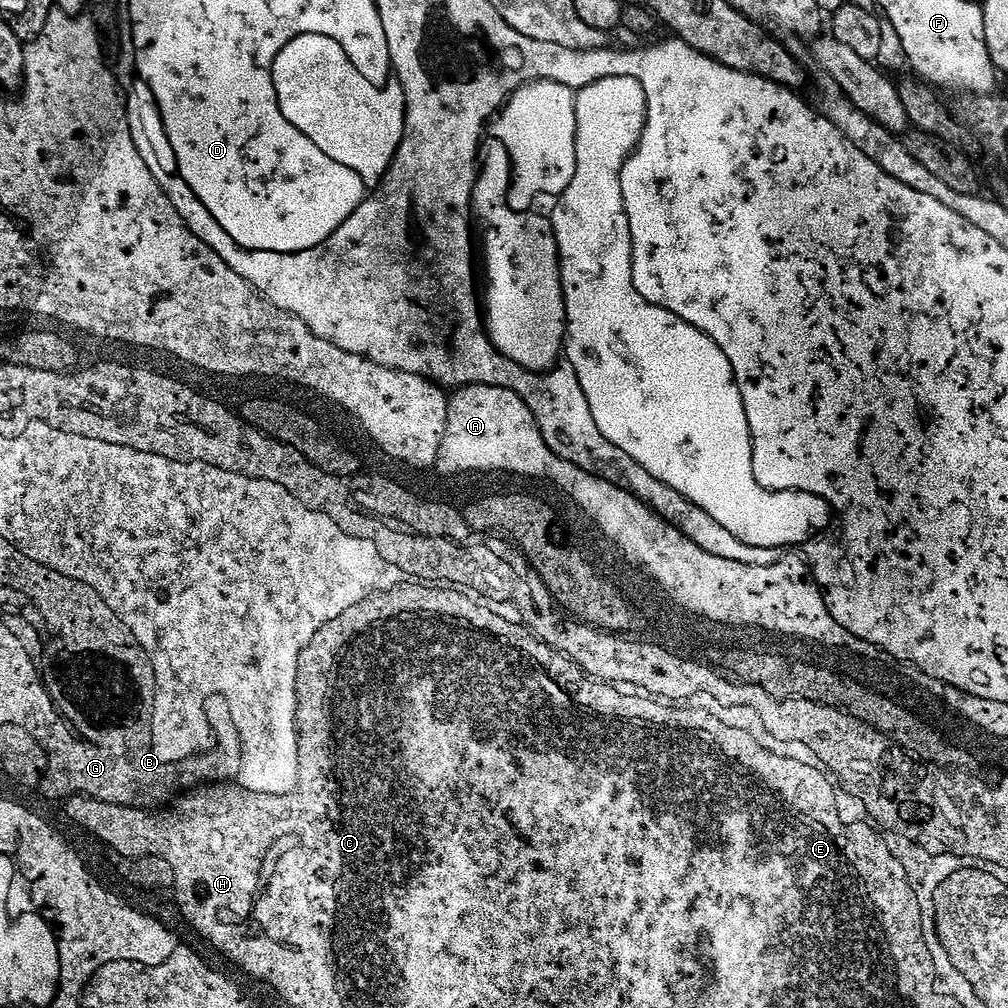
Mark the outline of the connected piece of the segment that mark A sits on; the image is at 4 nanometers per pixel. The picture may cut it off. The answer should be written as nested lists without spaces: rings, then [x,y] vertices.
[[[460,380],[458,386],[443,388],[441,400],[444,400],[444,417],[447,433],[442,436],[444,450],[440,458],[440,468],[444,472],[456,472],[466,468],[510,468],[526,474],[540,474],[544,478],[560,478],[558,484],[568,484],[566,488],[574,500],[574,510],[584,510],[584,502],[594,486],[594,482],[607,482],[600,472],[592,472],[592,468],[584,468],[584,464],[576,464],[576,460],[568,460],[568,456],[560,456],[552,444],[548,444],[548,436],[540,440],[540,432],[544,432],[544,424],[538,424],[538,418],[530,410],[530,402],[522,400],[516,392],[508,388],[486,386],[484,382],[468,382]]]

